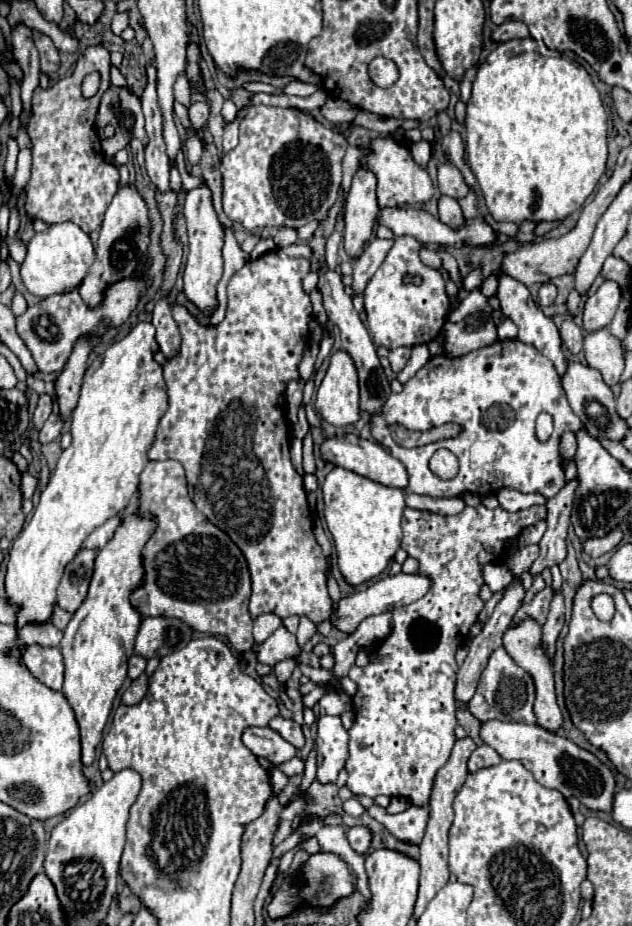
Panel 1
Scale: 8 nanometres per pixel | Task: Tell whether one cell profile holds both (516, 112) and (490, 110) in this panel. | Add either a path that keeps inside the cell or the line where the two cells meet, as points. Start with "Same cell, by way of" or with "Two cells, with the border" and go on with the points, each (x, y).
Same cell, by way of (503, 113)

